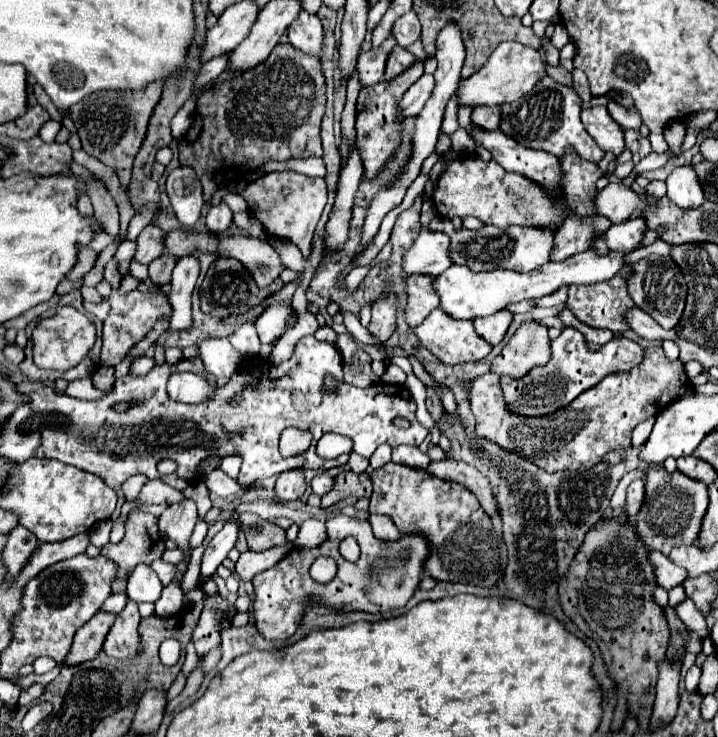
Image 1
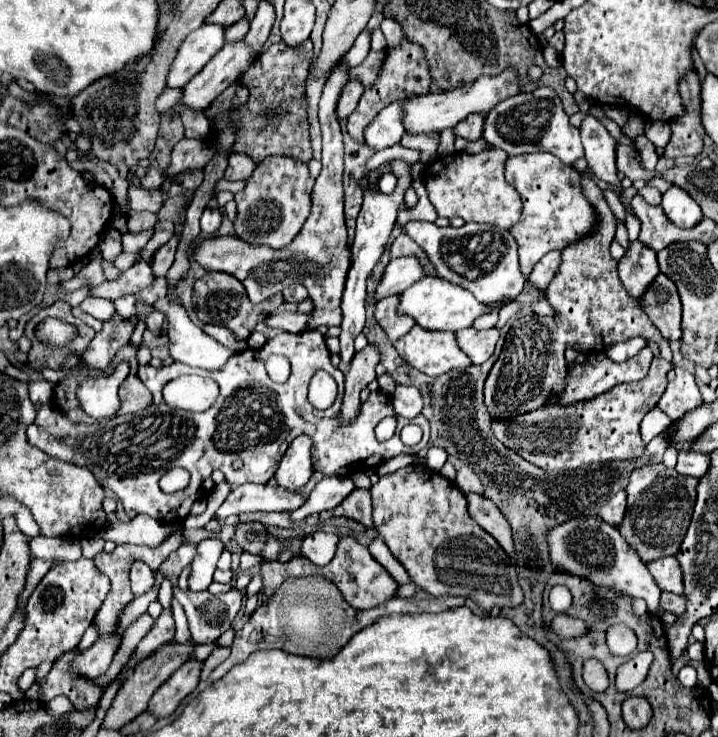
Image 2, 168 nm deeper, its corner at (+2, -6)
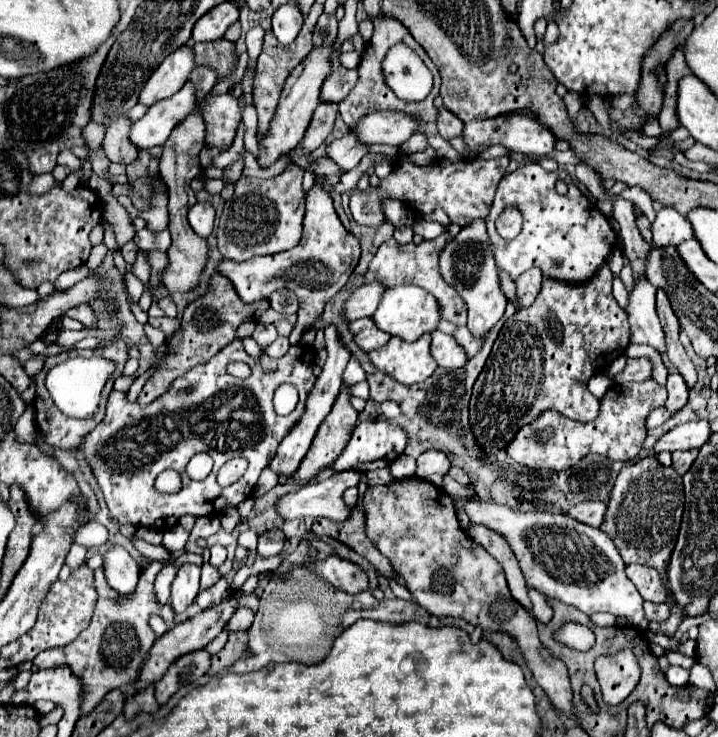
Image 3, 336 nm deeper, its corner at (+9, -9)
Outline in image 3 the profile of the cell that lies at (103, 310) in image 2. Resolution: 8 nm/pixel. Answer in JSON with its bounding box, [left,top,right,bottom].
[66,305,98,327]

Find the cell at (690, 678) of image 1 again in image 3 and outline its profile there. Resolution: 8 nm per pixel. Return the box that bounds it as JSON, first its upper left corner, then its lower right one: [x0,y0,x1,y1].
[666,667,688,687]

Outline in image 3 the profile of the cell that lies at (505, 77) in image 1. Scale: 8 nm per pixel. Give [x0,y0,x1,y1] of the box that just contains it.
[352,111,418,147]

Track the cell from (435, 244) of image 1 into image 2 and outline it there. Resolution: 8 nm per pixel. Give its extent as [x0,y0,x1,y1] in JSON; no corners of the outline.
[375,256,425,300]

